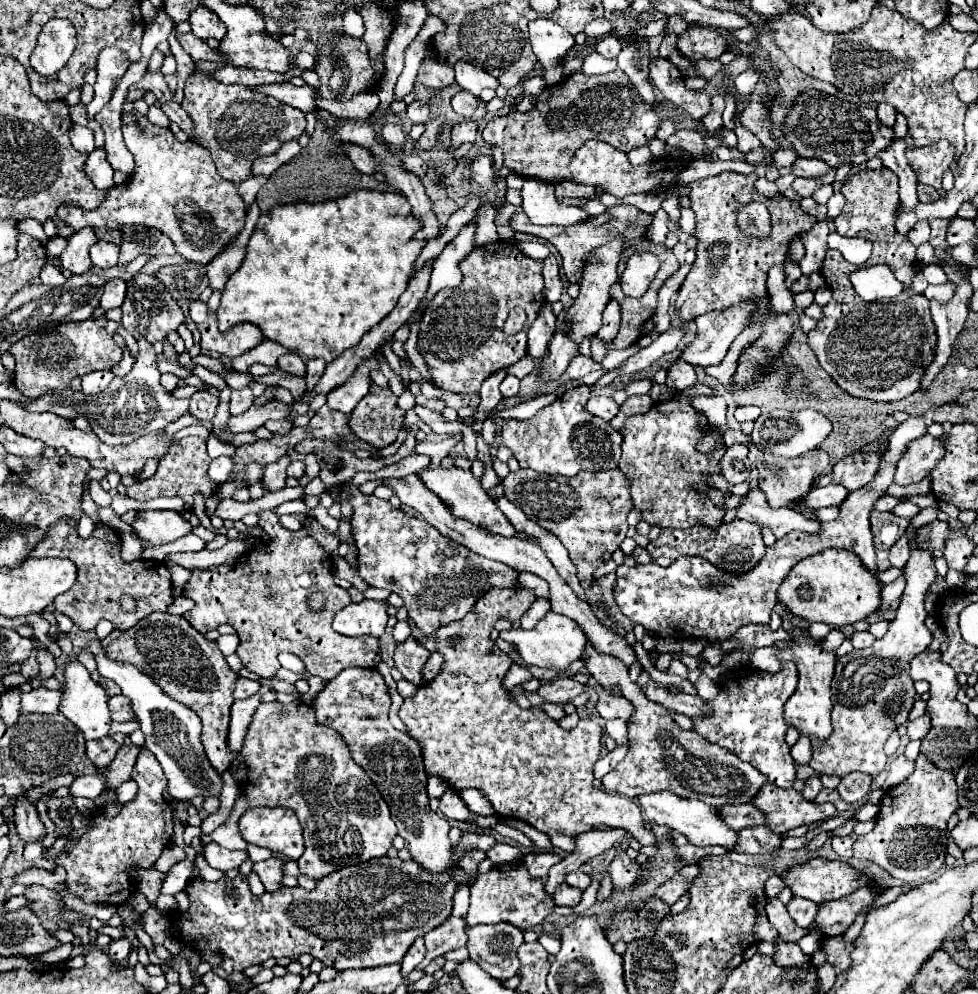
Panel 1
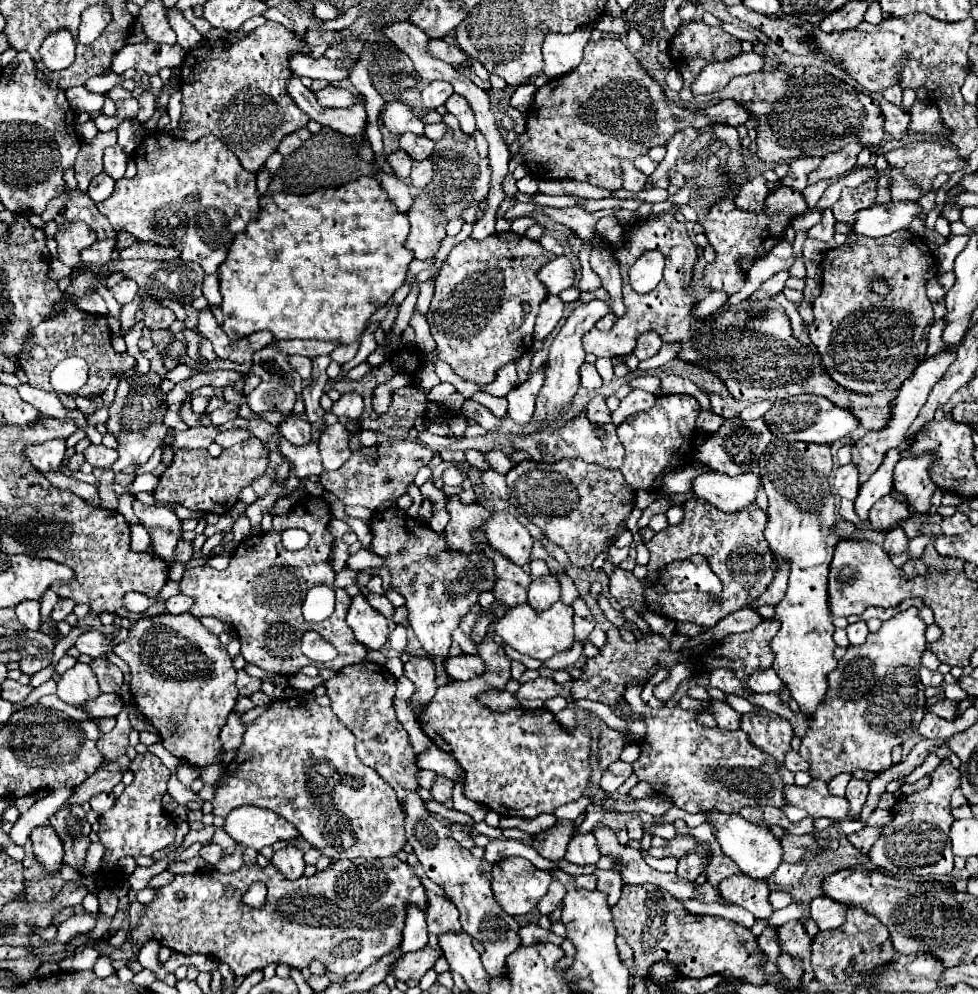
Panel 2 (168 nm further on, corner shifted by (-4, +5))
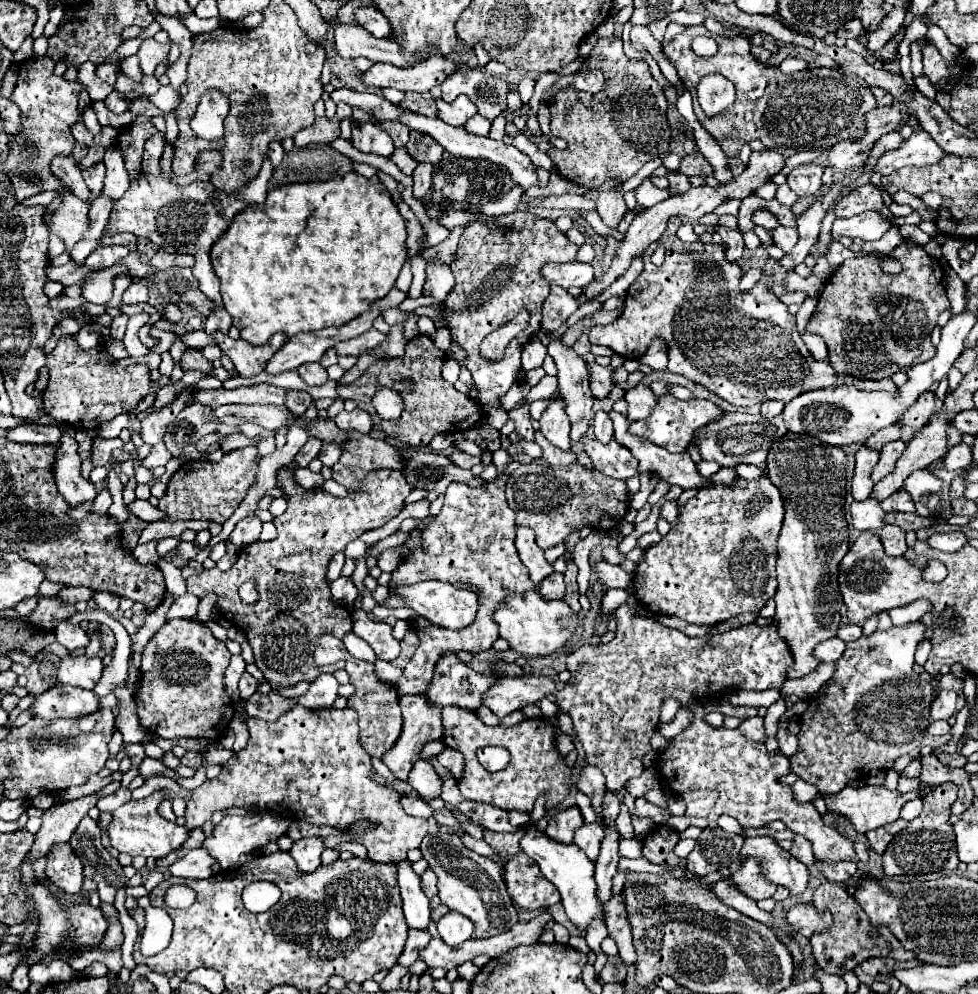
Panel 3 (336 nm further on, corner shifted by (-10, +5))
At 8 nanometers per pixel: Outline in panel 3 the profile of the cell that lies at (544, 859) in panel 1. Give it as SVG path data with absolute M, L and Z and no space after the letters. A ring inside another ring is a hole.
M574 806L574 808L568 808L566 812L556 812L552 816L552 820L548 822L548 828L544 830L548 838L556 840L556 842L562 842L562 844L572 844L572 834L576 828L580 828L584 824L582 820L582 814L580 810Z

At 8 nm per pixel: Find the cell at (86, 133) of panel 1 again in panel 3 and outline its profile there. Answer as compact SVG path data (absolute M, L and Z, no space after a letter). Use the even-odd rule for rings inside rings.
M86 108L86 110L84 110L84 124L86 124L88 132L94 134L94 136L102 130L102 126L100 126L100 122L98 122L98 118L96 118L96 114L94 114L92 108Z

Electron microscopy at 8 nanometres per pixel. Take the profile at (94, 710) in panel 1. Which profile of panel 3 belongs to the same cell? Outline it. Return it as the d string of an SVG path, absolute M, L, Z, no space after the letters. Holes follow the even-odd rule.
M66 656L60 660L58 668L58 682L68 684L68 686L78 686L84 690L94 690L102 676L102 658L86 658L86 656Z

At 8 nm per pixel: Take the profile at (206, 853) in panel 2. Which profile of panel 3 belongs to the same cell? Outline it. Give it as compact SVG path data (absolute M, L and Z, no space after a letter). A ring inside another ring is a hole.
M204 848L190 850L184 858L176 860L170 868L164 868L164 872L170 872L178 878L210 878L220 870L218 862L210 858L210 854Z

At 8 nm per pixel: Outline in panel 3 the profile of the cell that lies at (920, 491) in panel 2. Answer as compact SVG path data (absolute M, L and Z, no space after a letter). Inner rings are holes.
M916 470L904 480L904 490L912 496L918 516L936 516L946 520L952 504L948 486L928 470Z

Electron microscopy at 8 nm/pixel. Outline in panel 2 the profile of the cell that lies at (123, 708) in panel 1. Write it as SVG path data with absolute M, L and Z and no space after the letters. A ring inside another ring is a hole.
M100 694L94 700L88 700L82 710L90 718L108 718L108 716L118 716L122 710L122 700L116 694Z

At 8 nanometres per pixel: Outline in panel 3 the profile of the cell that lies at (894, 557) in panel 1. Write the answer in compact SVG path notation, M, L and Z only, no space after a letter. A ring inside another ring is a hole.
M892 524L884 526L880 530L880 540L882 540L888 556L904 556L908 550L906 540L904 540L904 532L898 526L892 526Z

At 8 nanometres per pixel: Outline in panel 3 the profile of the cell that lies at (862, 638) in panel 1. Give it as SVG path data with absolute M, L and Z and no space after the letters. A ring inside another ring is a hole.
M842 624L836 636L842 638L844 642L852 642L852 640L856 640L858 636L862 636L862 626L860 626L860 624Z

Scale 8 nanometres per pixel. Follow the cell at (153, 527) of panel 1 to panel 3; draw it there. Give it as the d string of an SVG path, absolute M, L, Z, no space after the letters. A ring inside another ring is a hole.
M134 500L128 506L128 510L134 516L138 516L140 520L146 520L146 522L158 522L158 520L164 520L166 518L166 514L162 514L162 510L156 508L156 506L152 506L148 500Z

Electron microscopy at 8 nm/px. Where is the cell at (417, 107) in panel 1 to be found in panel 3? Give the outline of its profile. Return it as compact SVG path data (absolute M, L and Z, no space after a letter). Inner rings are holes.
M462 68L450 74L450 78L442 82L440 90L444 102L450 102L456 96L466 94L478 108L484 106L484 114L488 114L486 118L490 120L494 120L506 108L506 94L508 94L506 80L484 74L480 68L472 70Z

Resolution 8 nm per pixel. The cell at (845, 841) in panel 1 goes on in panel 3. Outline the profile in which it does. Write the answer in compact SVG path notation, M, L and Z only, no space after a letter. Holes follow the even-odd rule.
M900 818L900 820L892 822L890 826L882 826L882 828L878 828L878 830L870 830L870 832L866 832L868 844L874 848L874 852L876 852L876 854L882 854L882 852L886 850L888 842L894 838L894 834L896 834L896 832L900 832L906 824L908 824L908 822Z

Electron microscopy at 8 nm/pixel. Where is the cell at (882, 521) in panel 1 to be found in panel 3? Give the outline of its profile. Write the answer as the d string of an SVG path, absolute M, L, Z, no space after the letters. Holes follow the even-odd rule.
M906 490L894 492L890 498L882 500L880 506L882 506L884 512L894 512L894 510L900 510L900 512L914 512L914 502L912 502L912 498L910 498L910 494L908 494Z

